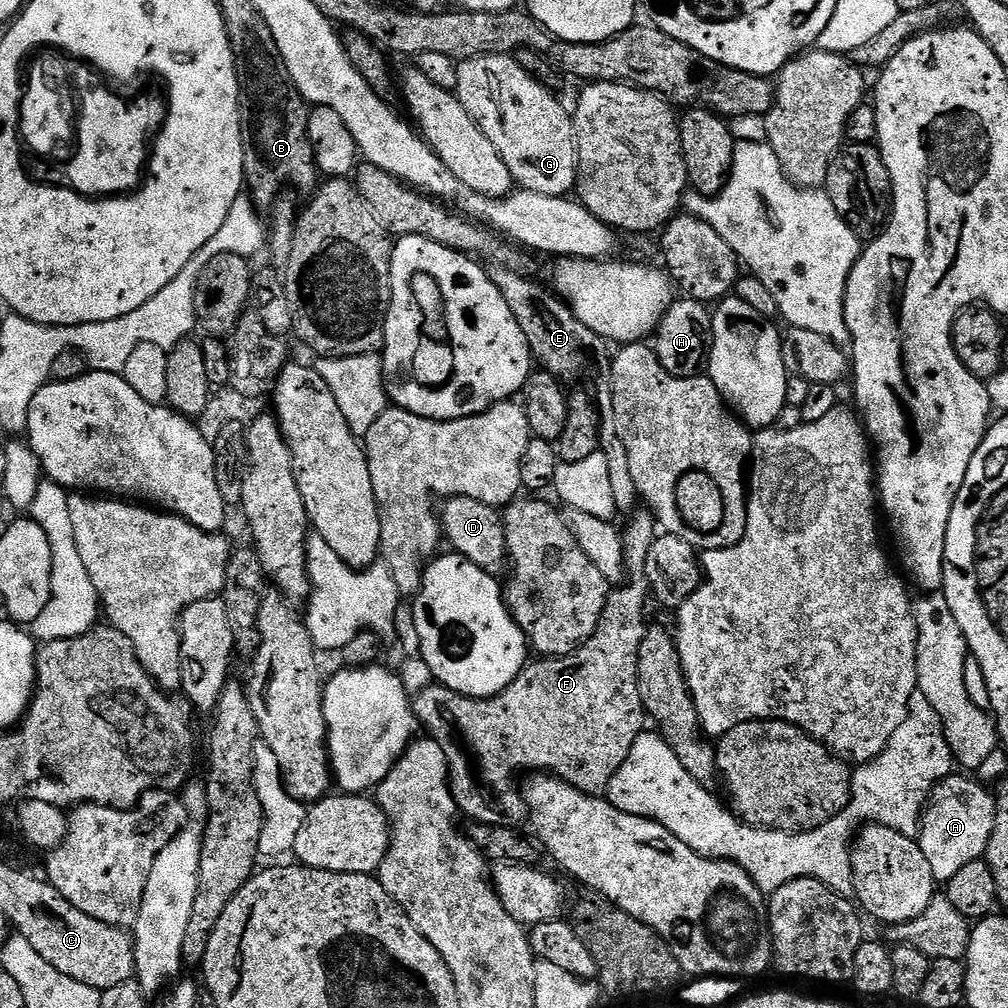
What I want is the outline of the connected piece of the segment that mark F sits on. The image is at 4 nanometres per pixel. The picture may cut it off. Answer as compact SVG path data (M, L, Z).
M647 510L633 511L627 520L628 525L622 528L626 579L615 590L609 591L595 634L577 652L570 656L540 658L537 664L529 663L518 678L496 696L463 696L436 682L433 688L421 687L412 700L417 725L428 731L425 733L446 756L452 800L463 815L465 812L469 816L469 821L507 828L519 825L526 805L518 784L512 781L516 772L551 774L582 792L607 793L612 776L618 774L622 762L626 762L626 754L630 754L630 746L634 746L641 732L645 731L646 713L638 694L638 650L649 630L649 625L644 624L644 603L650 600L644 567L646 554L650 554L650 546L656 541L658 525L656 517Z

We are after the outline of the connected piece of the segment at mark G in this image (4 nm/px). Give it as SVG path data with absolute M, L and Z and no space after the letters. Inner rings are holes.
M511 55L479 56L459 61L457 68L457 86L455 94L460 105L474 118L474 122L494 142L494 150L502 154L502 162L510 170L513 181L525 192L537 192L547 196L568 196L576 186L576 139L569 109L564 109L555 100L549 89L543 88Z

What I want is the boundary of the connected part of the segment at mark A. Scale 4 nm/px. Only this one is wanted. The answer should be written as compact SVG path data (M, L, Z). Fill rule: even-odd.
M953 774L939 780L922 813L918 843L930 862L936 882L947 882L970 862L981 859L988 851L990 834L994 830L996 801L976 780Z

